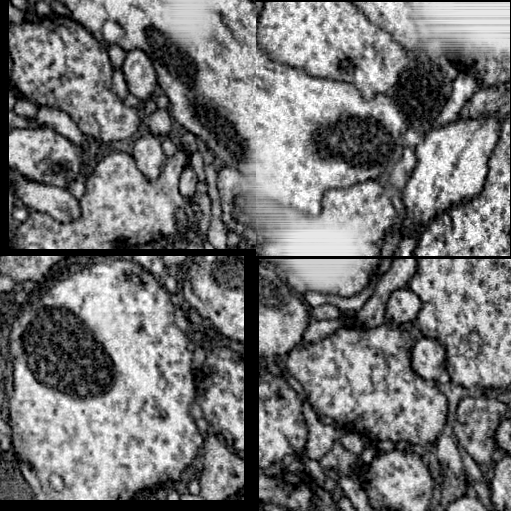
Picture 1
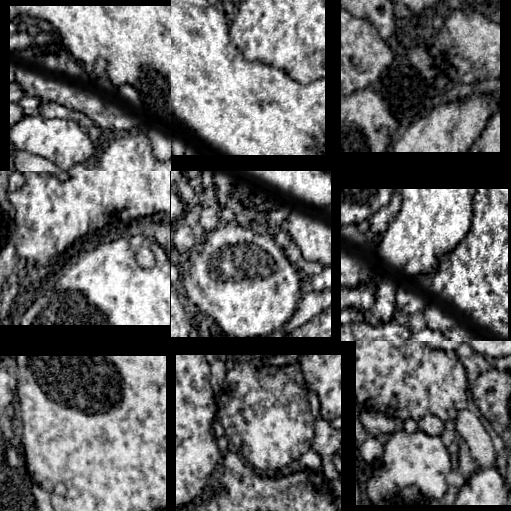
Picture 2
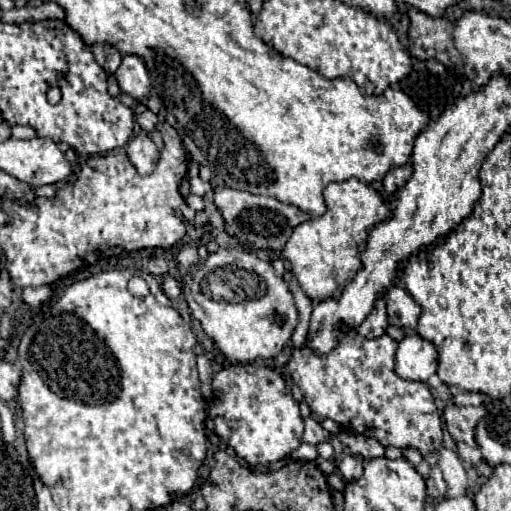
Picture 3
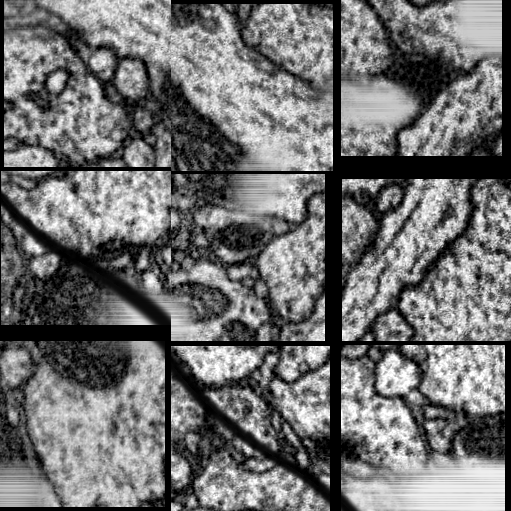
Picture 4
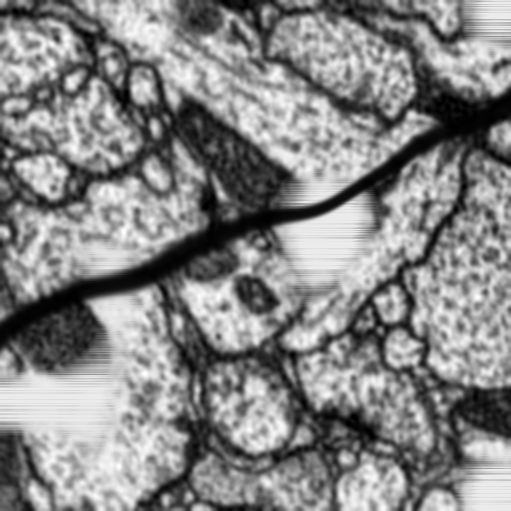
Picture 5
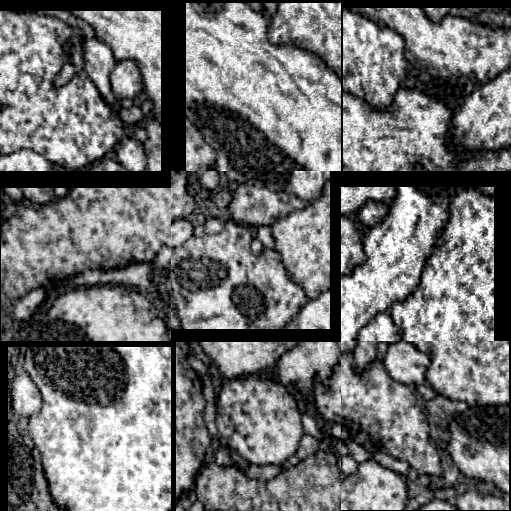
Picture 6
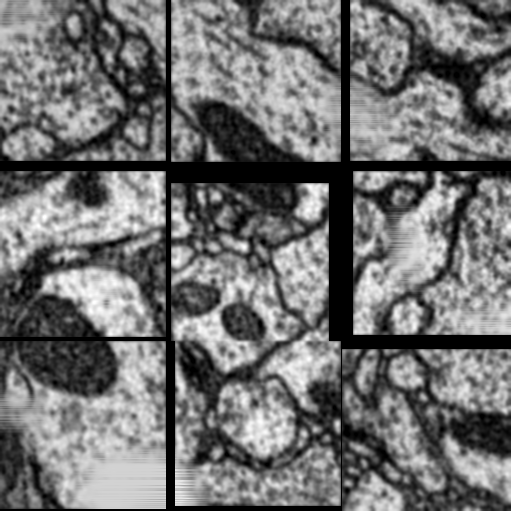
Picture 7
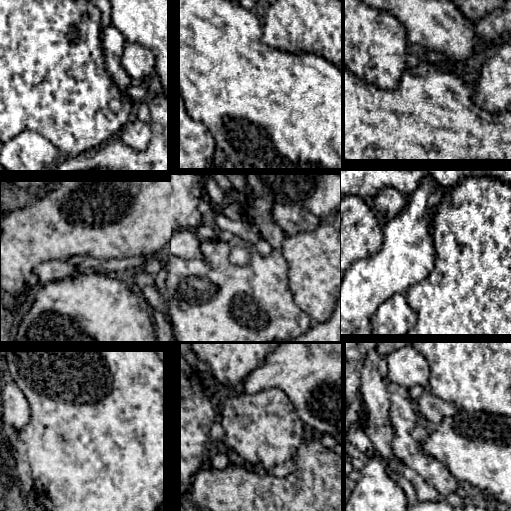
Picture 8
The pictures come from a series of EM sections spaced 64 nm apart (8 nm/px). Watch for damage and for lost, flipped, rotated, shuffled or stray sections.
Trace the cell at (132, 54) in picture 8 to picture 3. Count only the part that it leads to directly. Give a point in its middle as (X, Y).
(134, 80)

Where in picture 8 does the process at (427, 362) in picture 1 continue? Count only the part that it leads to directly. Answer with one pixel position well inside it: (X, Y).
(407, 367)

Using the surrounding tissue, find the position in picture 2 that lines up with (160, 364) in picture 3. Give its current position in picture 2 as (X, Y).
(159, 370)

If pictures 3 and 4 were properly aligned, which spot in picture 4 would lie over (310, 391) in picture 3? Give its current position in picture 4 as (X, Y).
(286, 409)

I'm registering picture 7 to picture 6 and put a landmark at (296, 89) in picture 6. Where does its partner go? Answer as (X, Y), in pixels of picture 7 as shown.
(281, 78)

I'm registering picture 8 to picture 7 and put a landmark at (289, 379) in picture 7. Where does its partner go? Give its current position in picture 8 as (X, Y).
(294, 388)

